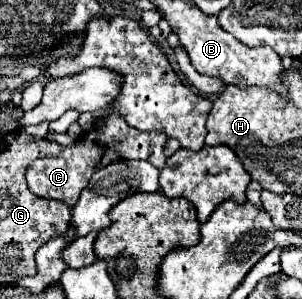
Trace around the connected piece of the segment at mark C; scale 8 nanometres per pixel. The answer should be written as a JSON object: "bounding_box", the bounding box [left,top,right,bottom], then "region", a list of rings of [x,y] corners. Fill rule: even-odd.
{"bounding_box":[26,112,166,206],"region":[[[110,112],[106,122],[94,122],[92,130],[84,134],[76,146],[64,148],[58,156],[48,156],[32,162],[26,170],[28,188],[40,198],[60,198],[68,206],[74,206],[80,192],[88,186],[88,178],[102,166],[116,160],[148,160],[156,168],[164,168],[166,156],[162,152],[166,136],[160,132],[140,132],[124,122],[118,112]]]}

